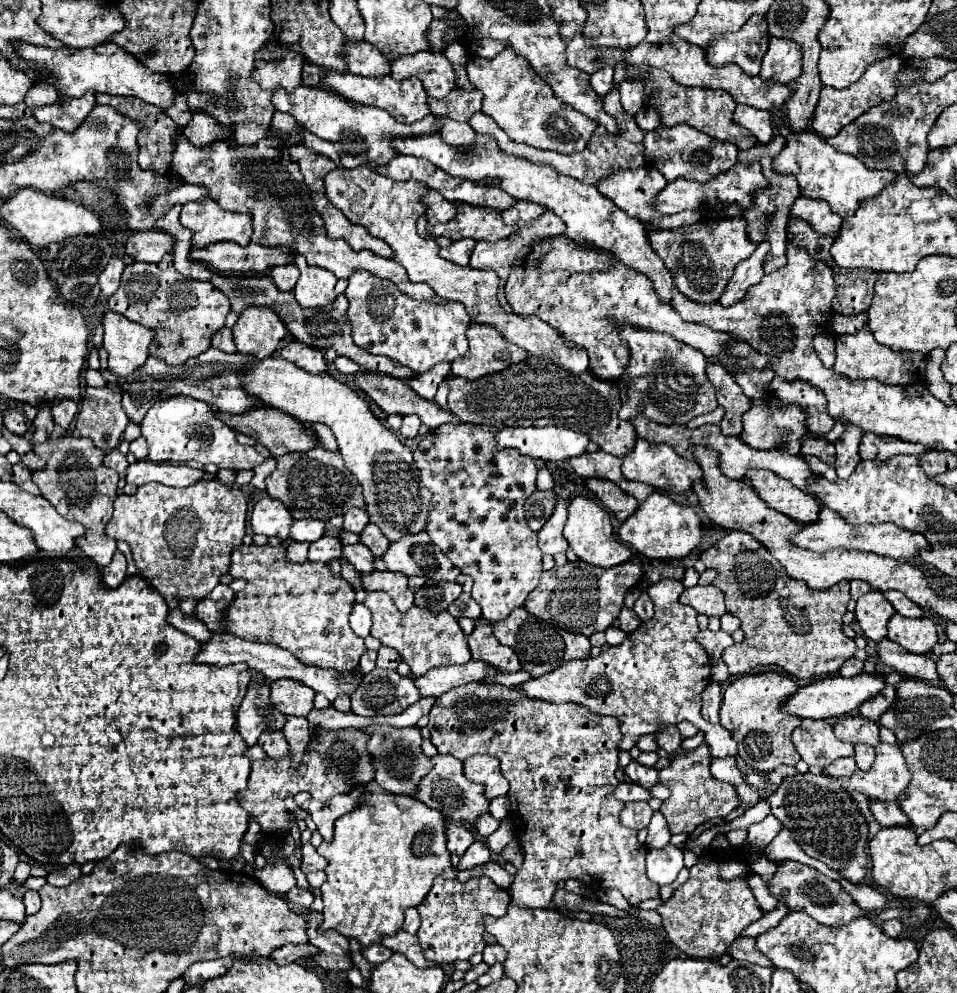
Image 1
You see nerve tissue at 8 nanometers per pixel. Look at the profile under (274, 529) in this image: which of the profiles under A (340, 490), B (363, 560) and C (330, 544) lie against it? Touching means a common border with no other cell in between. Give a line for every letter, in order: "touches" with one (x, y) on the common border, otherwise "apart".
A: touches (284, 504)
B: apart
C: apart

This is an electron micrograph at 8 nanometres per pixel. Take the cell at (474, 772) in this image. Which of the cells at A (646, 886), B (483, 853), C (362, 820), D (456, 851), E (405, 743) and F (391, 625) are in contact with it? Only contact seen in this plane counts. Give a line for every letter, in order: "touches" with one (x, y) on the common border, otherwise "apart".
A: touches (499, 765)
B: apart
C: apart
D: apart
E: apart
F: apart

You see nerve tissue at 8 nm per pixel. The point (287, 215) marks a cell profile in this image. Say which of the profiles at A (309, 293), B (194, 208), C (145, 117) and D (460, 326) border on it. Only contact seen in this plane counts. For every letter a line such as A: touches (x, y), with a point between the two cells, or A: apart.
A: touches (317, 266)
B: touches (236, 212)
C: touches (173, 150)
D: touches (394, 284)

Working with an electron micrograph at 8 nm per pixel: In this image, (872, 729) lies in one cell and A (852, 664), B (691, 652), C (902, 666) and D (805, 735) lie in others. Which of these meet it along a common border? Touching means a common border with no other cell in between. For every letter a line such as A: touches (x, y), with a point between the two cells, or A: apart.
A: apart
B: apart
C: apart
D: touches (838, 738)

